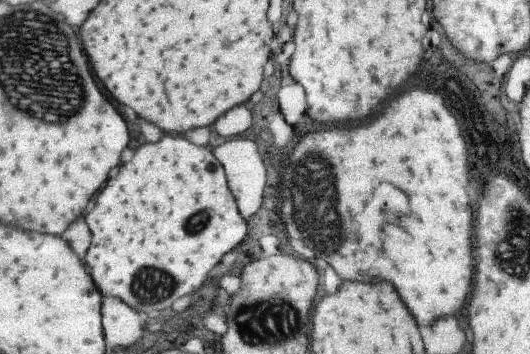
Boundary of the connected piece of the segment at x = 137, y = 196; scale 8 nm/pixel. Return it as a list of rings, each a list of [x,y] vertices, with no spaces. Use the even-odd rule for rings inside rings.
[[[165,136],[159,144],[145,144],[137,150],[135,158],[131,160],[131,164],[125,164],[121,166],[121,172],[115,180],[111,180],[105,190],[101,192],[99,196],[99,202],[97,202],[97,208],[87,214],[87,222],[91,226],[91,232],[93,232],[93,244],[89,248],[89,254],[87,254],[87,264],[89,264],[89,270],[93,272],[93,280],[97,280],[97,288],[101,288],[103,296],[109,296],[109,298],[119,298],[123,302],[127,302],[131,308],[135,308],[137,312],[143,312],[143,314],[155,314],[155,312],[165,312],[169,310],[177,300],[197,292],[205,280],[209,278],[211,270],[217,268],[223,258],[233,252],[239,242],[243,242],[247,238],[247,222],[245,218],[241,216],[239,208],[237,208],[237,200],[233,196],[233,192],[229,190],[227,186],[227,174],[225,174],[225,168],[221,166],[221,162],[213,156],[211,150],[207,148],[201,148],[201,146],[195,146],[193,142],[181,138],[181,136]]]

